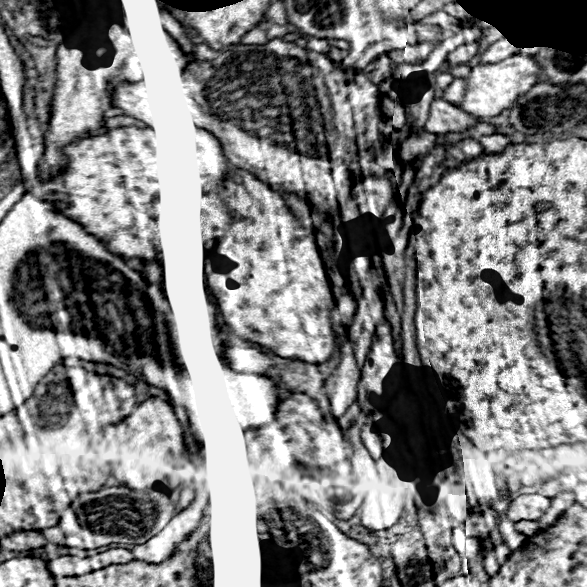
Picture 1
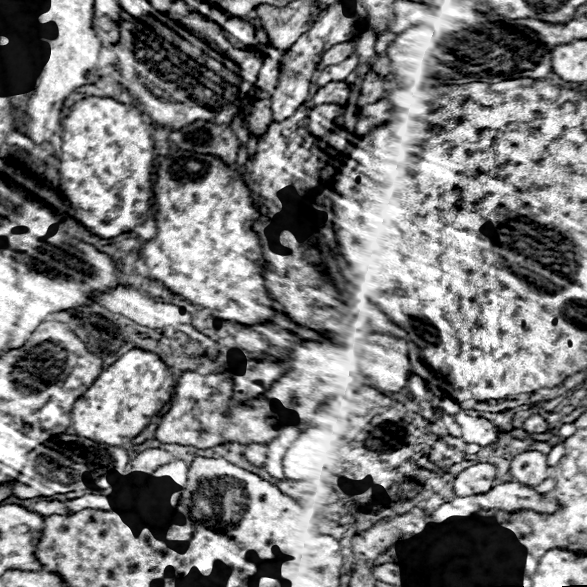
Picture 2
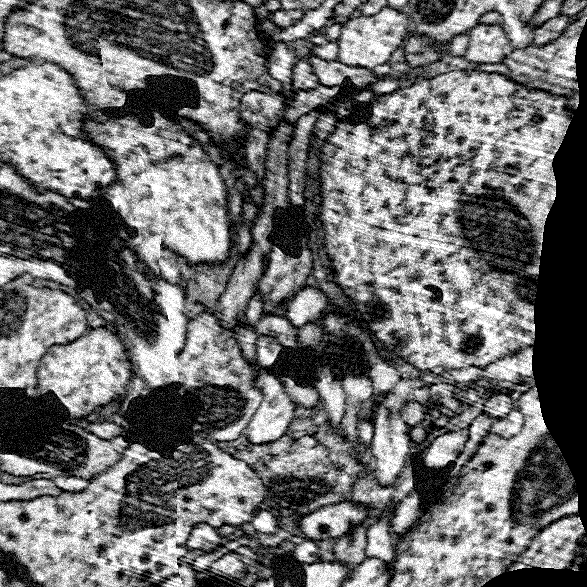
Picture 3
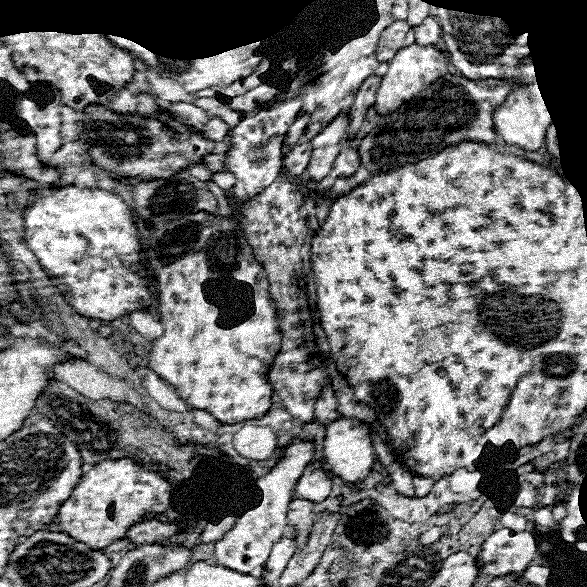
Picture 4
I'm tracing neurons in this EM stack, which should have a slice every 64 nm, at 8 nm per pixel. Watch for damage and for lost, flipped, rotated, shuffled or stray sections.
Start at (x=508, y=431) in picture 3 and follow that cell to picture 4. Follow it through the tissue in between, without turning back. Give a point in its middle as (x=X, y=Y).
(x=504, y=552)

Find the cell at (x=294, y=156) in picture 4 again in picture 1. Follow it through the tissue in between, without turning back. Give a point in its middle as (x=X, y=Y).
(x=441, y=117)

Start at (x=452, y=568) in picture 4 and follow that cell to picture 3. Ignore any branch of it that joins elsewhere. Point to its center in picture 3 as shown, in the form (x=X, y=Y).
(x=446, y=450)

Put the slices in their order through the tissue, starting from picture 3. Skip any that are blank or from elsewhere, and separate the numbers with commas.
3, 1, 2, 4

